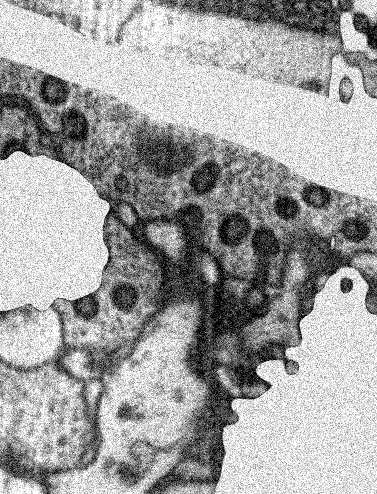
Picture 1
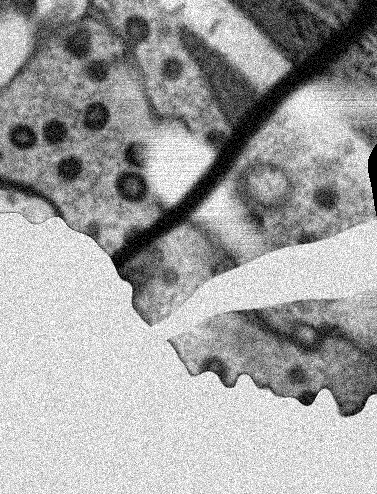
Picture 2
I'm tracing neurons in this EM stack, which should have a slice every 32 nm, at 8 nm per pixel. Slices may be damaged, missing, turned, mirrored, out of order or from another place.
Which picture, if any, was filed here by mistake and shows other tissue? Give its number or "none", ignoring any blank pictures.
none

